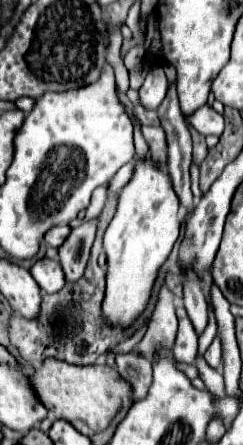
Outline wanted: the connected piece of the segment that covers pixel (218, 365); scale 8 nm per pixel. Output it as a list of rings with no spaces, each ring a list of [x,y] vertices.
[[[216,336],[214,340],[212,340],[212,344],[208,346],[208,350],[206,350],[206,354],[204,354],[204,360],[214,368],[214,370],[222,370],[222,342],[220,342],[220,336]]]

